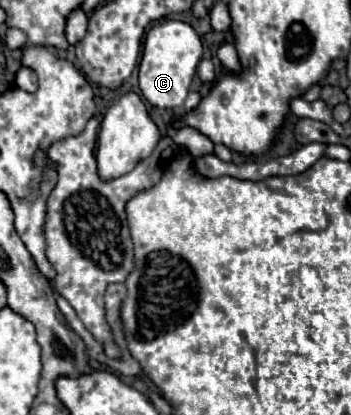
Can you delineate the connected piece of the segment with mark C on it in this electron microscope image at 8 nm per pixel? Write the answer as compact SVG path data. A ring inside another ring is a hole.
M166 20L152 26L144 40L138 84L146 100L156 108L178 108L184 104L198 62L202 60L202 42L196 30L180 20Z

